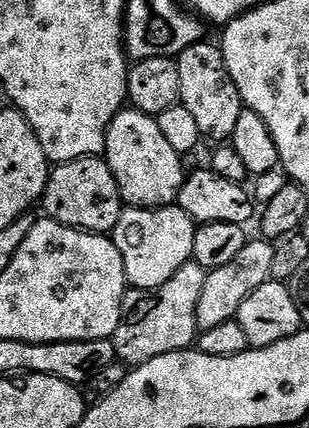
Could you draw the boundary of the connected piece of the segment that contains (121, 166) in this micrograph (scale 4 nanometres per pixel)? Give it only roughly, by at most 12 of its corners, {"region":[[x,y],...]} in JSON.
{"region":[[126,107],[105,136],[121,200],[163,209],[187,169],[157,118]]}

